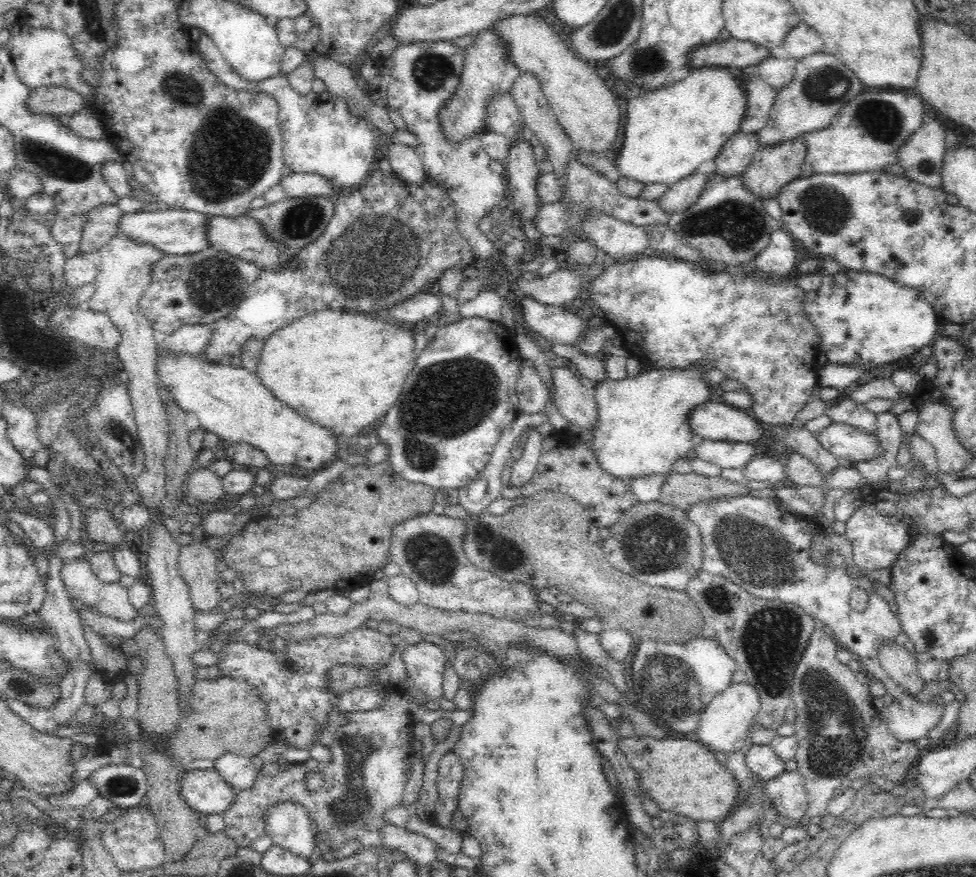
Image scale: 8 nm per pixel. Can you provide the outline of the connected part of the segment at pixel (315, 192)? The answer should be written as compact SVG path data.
M290 173L279 184L287 198L334 197L337 193L332 183L314 173Z

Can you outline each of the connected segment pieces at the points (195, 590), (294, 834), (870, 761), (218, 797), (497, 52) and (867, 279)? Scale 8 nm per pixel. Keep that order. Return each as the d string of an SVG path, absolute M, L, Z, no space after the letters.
M193 540L179 547L178 571L188 583L190 601L196 613L221 612L218 603L222 600L217 587L220 573L216 570L216 552L205 543Z
M280 802L268 809L265 818L265 834L271 836L273 844L307 859L315 847L315 837L311 831L309 814L300 803Z
M815 628L794 672L791 698L797 712L793 728L795 729L794 738L798 743L794 760L797 761L797 770L804 777L809 802L806 814L794 827L798 832L796 831L795 834L794 831L794 834L790 834L790 828L787 827L784 832L782 831L781 837L787 845L806 838L808 834L805 828L810 824L810 818L826 815L830 801L850 788L855 778L862 779L879 775L893 782L899 778L906 781L908 768L916 764L923 753L915 742L900 741L881 723L880 712L874 707L873 697L869 692L871 678L863 669L859 672L852 672L848 665L841 664L836 659L837 650L836 641L832 636L826 635L822 629Z
M215 768L186 771L179 783L180 797L199 813L222 814L236 800L236 791Z
M492 27L484 29L475 37L474 43L463 49L464 64L460 74L460 84L438 114L438 119L442 123L442 133L452 141L461 141L476 131L487 130L485 112L489 98L498 93L510 92L519 75L518 67L510 59L508 47L502 41L502 37L496 33L496 29Z
M850 269L844 274L829 274L821 271L820 286L816 290L805 292L803 303L806 317L820 335L820 350L826 353L826 359L832 364L872 368L902 360L932 342L940 326L936 311L921 292L878 273Z

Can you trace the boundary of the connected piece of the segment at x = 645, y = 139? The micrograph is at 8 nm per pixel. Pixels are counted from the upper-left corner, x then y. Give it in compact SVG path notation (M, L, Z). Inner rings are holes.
M725 66L692 67L684 80L628 98L624 142L614 161L621 176L646 185L667 183L670 186L692 175L702 162L715 159L728 138L740 130L746 112L746 93L740 73L739 68Z

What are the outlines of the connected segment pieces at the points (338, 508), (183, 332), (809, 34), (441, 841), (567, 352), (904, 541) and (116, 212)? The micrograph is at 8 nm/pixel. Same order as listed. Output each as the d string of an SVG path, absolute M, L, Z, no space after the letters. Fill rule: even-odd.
M388 461L368 467L350 465L336 480L323 488L319 497L307 507L298 509L294 514L283 513L276 518L266 516L251 519L223 546L223 560L227 568L234 570L235 578L240 579L248 590L259 595L277 597L288 590L299 590L305 594L324 589L352 590L370 583L391 562L392 528L408 518L432 511L438 493L431 486L416 481L408 482L397 475ZM266 550L276 552L276 566L263 566L258 561L258 554Z
M188 324L179 330L169 334L163 342L159 344L159 352L165 354L190 354L194 356L202 355L210 335L212 334L212 324Z
M802 21L786 34L781 46L792 58L798 60L814 53L825 52L827 49L818 31Z
M416 813L408 818L405 827L415 833L427 836L432 842L450 854L462 852L463 832L452 828L442 828L435 823L422 821Z
M556 344L549 346L554 357L562 357L574 363L575 373L596 383L607 379L605 367L605 354L586 355L579 352L576 345Z
M863 502L861 506L846 520L846 538L853 548L855 566L867 572L878 568L890 568L898 558L900 550L908 546L910 532L907 526L893 516L884 516L875 509L873 502Z
M116 203L104 204L89 212L88 223L84 224L79 252L97 252L118 234L123 213Z

